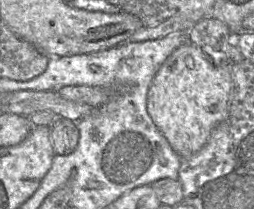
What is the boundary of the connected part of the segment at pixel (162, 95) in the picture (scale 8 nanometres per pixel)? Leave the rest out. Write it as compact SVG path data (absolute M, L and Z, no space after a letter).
M195 44L179 46L161 65L148 89L147 112L181 158L199 151L212 130L229 114L233 62L215 65L208 57L213 60Z

